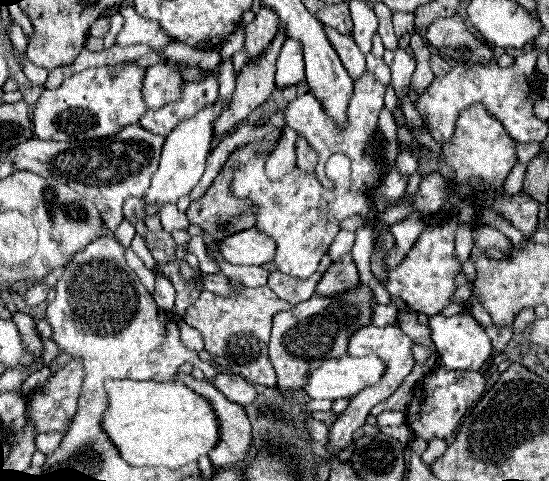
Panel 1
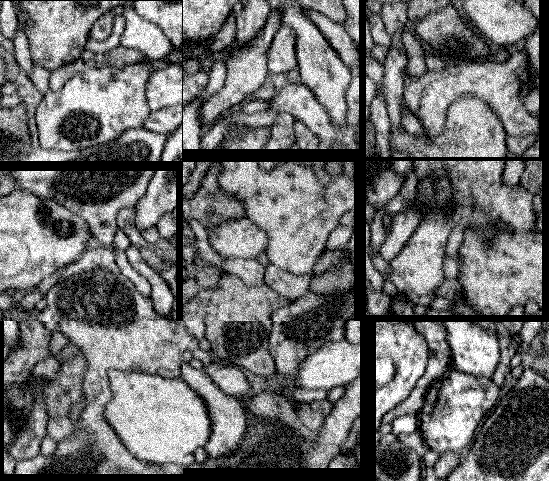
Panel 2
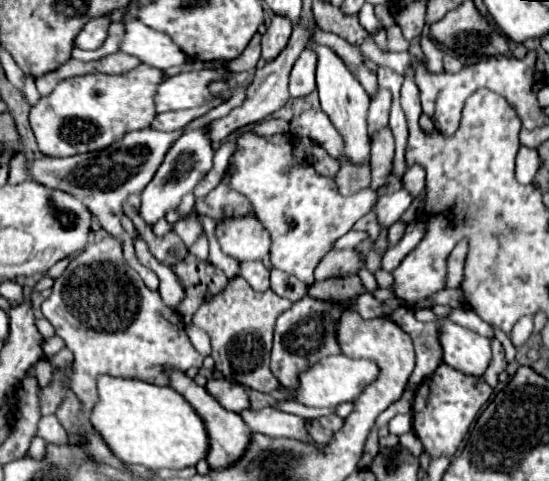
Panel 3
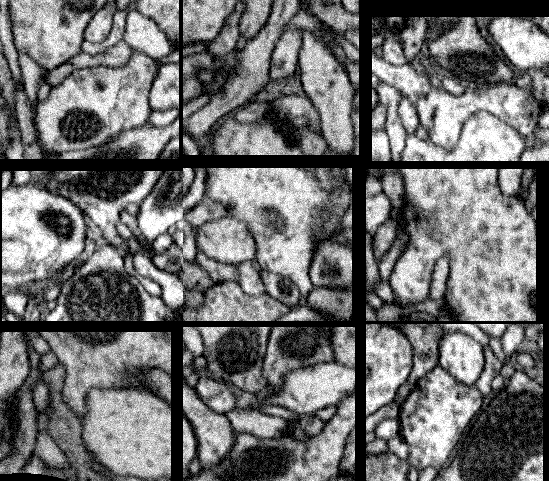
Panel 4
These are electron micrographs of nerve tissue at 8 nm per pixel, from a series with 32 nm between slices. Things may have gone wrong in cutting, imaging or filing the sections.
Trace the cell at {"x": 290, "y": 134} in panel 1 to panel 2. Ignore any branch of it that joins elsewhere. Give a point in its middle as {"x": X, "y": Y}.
{"x": 283, "y": 136}

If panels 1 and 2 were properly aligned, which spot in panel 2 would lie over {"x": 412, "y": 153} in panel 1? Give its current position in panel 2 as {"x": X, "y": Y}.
{"x": 407, "y": 149}

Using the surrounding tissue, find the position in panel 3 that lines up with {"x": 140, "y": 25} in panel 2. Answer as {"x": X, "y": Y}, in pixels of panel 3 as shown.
{"x": 142, "y": 34}

